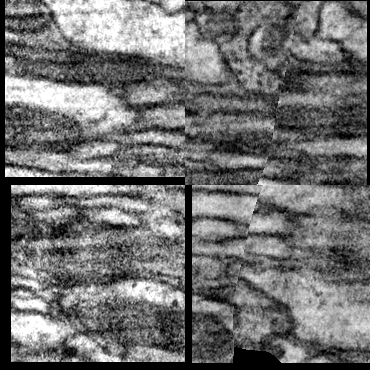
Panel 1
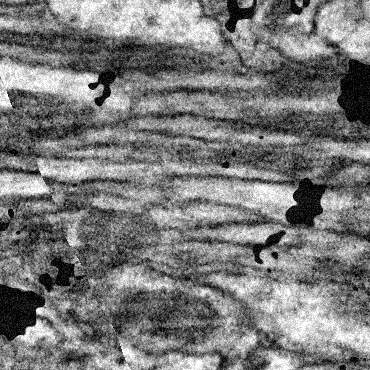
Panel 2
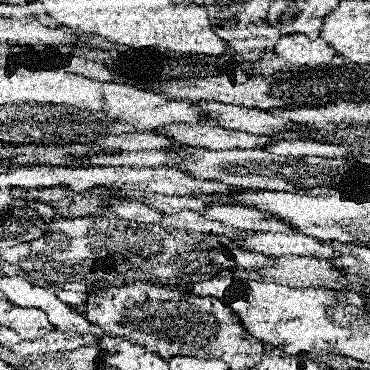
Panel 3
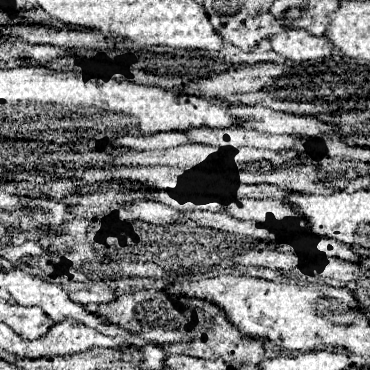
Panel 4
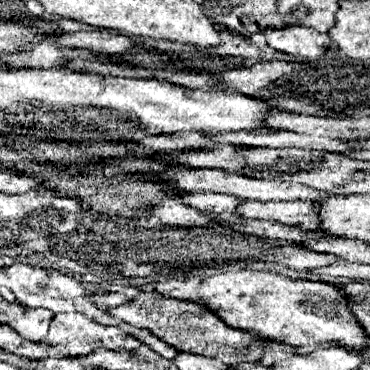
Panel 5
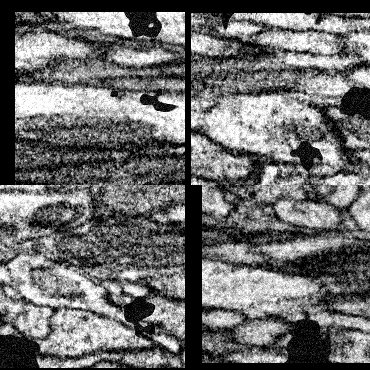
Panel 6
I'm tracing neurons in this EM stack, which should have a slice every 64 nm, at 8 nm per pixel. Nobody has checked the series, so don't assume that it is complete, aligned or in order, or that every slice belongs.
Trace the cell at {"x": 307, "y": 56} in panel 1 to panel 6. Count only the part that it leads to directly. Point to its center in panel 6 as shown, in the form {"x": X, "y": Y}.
{"x": 317, "y": 216}

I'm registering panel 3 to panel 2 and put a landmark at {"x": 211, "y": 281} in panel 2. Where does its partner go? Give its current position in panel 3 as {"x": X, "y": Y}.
{"x": 216, "y": 290}

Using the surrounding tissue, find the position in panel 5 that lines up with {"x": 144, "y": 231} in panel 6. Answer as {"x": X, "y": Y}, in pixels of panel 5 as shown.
{"x": 144, "y": 233}

